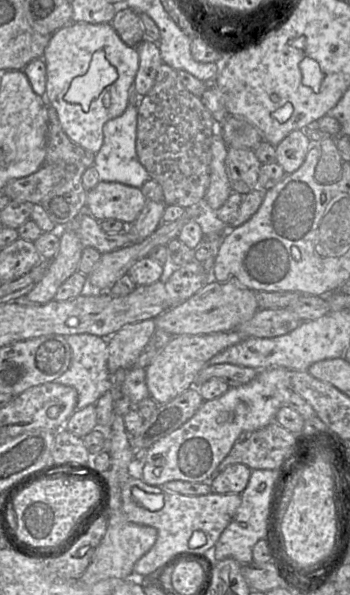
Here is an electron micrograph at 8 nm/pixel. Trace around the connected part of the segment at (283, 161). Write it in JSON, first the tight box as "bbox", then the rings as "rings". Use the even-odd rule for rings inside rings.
{"bbox":[275,130,310,174],"rings":[[[303,130],[290,132],[277,146],[275,146],[276,163],[284,170],[285,174],[295,172],[304,162],[310,149],[310,140]]]}

